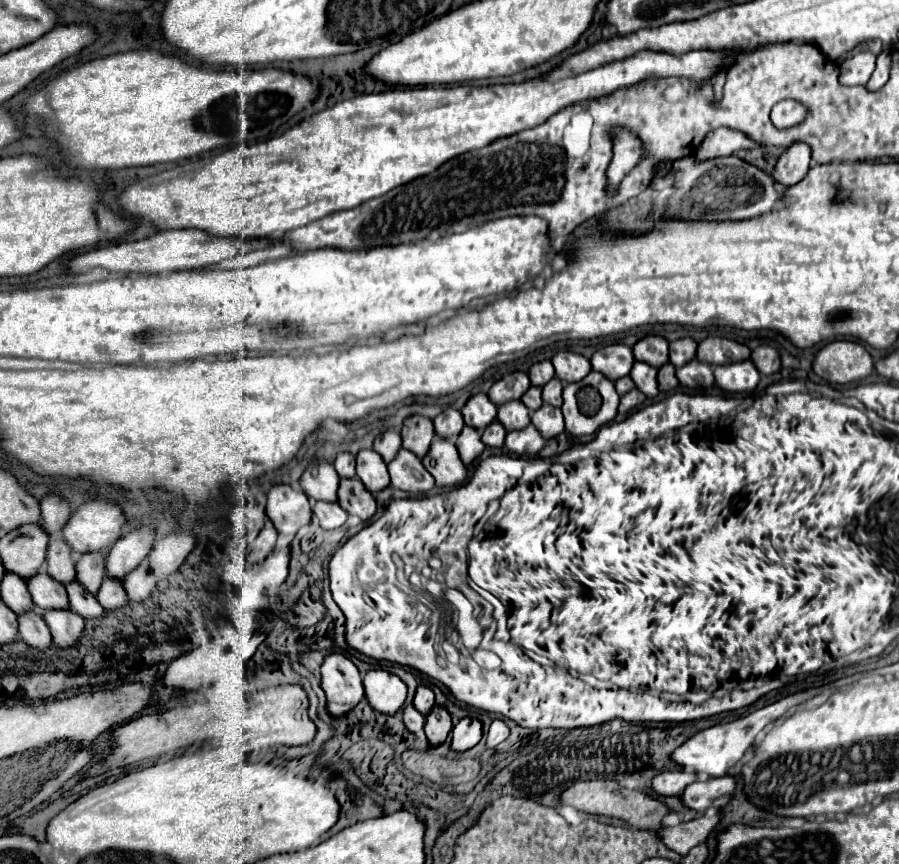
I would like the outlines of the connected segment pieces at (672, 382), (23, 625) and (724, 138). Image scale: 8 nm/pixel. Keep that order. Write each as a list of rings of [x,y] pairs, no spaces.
[[[666,364],[664,368],[658,370],[658,382],[660,382],[660,392],[672,392],[678,388],[678,378],[676,378],[676,368],[672,364]]]
[[[28,612],[28,616],[18,616],[18,622],[22,642],[26,642],[36,650],[48,650],[52,646],[50,630],[36,612]]]
[[[716,128],[700,144],[700,148],[696,152],[696,160],[704,162],[704,160],[710,160],[710,158],[720,158],[720,156],[734,154],[736,150],[752,150],[756,146],[758,144],[754,140],[746,138],[746,134],[742,134],[738,130]]]

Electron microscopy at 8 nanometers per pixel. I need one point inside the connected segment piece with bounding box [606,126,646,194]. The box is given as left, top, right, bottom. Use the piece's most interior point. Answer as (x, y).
(628, 149)

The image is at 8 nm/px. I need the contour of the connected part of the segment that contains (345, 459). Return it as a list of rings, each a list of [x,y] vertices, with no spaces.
[[[348,452],[338,454],[338,458],[334,462],[334,468],[336,468],[336,472],[338,472],[340,478],[354,478],[356,476],[356,468],[354,466],[356,466],[356,460]]]

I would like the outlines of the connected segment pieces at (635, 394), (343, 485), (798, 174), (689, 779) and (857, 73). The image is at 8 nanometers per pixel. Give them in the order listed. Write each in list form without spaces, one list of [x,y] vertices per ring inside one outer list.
[[[632,388],[628,394],[624,394],[624,396],[620,398],[620,408],[618,408],[618,412],[620,412],[620,414],[628,414],[628,412],[632,412],[634,408],[638,408],[644,400],[646,400],[646,396],[644,396],[638,388]]]
[[[354,478],[354,480],[340,480],[338,504],[348,514],[358,516],[360,520],[368,520],[368,518],[372,518],[376,514],[376,500],[364,488],[364,484],[360,484],[358,478]]]
[[[794,144],[792,148],[788,148],[776,162],[776,168],[772,172],[772,178],[778,184],[784,186],[792,186],[796,182],[800,182],[806,172],[808,172],[808,164],[810,164],[810,152],[806,144]]]
[[[674,770],[674,772],[660,772],[658,776],[654,776],[652,780],[652,790],[660,796],[678,796],[680,792],[684,792],[684,788],[688,784],[692,784],[696,780],[694,772],[686,772],[686,770]]]
[[[858,52],[840,64],[840,84],[854,86],[866,84],[876,68],[876,56],[872,52]]]

